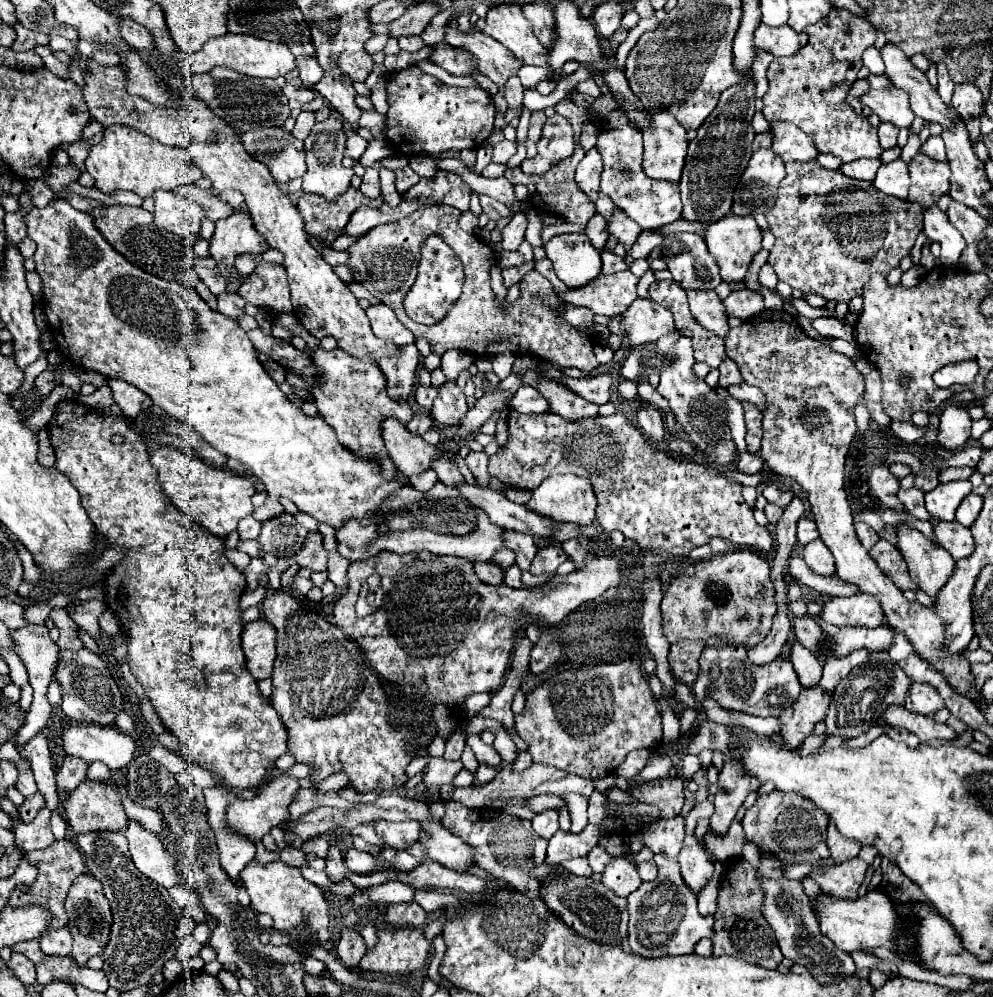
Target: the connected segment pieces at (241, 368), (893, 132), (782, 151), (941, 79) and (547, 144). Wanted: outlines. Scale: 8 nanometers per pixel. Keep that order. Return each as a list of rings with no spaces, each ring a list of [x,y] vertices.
[[[54,198],[52,204],[48,204],[46,208],[30,208],[28,214],[24,216],[26,220],[26,230],[28,230],[28,238],[32,238],[36,242],[36,254],[34,254],[34,260],[36,260],[36,274],[42,278],[43,284],[43,301],[44,312],[47,316],[49,323],[54,330],[54,339],[58,348],[62,352],[72,352],[74,360],[80,362],[80,366],[88,368],[88,370],[94,370],[94,372],[100,372],[104,376],[112,376],[112,378],[120,378],[120,380],[126,380],[128,384],[136,386],[138,390],[146,392],[152,402],[156,406],[160,406],[164,412],[168,412],[172,418],[180,418],[188,424],[192,424],[198,434],[210,442],[218,452],[226,454],[228,458],[234,458],[234,460],[240,460],[242,464],[248,466],[248,470],[252,470],[252,474],[264,484],[264,490],[270,498],[288,498],[292,500],[300,512],[306,512],[310,514],[312,518],[316,518],[318,522],[326,522],[334,528],[340,528],[346,520],[350,518],[356,518],[360,522],[366,522],[372,514],[374,514],[374,508],[378,508],[384,498],[398,490],[400,484],[396,480],[384,480],[378,472],[378,464],[376,462],[368,462],[368,460],[360,460],[358,456],[354,456],[350,450],[346,450],[334,430],[322,420],[322,418],[312,418],[312,416],[306,416],[298,406],[294,406],[292,402],[286,400],[286,394],[278,388],[278,384],[266,374],[266,370],[262,368],[262,364],[258,362],[258,356],[256,356],[256,350],[252,346],[252,342],[248,340],[246,332],[238,326],[236,320],[212,310],[194,290],[182,286],[180,282],[166,282],[162,278],[156,278],[140,268],[136,268],[134,264],[130,264],[128,260],[124,260],[124,256],[120,256],[106,240],[104,236],[100,236],[100,230],[96,228],[94,220],[90,214],[84,214],[76,208],[72,208],[66,200],[60,200],[60,198]]]
[[[882,122],[882,124],[878,126],[878,136],[880,136],[880,146],[882,146],[884,150],[894,148],[894,146],[896,146],[898,128],[892,126],[892,124],[888,124],[888,122]]]
[[[776,122],[776,124],[770,126],[770,132],[772,132],[772,138],[774,138],[772,150],[784,162],[816,160],[816,156],[820,154],[816,150],[816,146],[812,144],[812,138],[790,122]]]
[[[940,62],[938,64],[938,92],[946,104],[950,104],[950,100],[952,100],[952,90],[954,90],[954,82],[948,76],[948,68]]]
[[[554,114],[552,118],[546,120],[542,138],[538,142],[538,154],[522,162],[522,172],[542,174],[550,170],[550,166],[570,157],[574,147],[575,139],[570,122],[564,116]]]

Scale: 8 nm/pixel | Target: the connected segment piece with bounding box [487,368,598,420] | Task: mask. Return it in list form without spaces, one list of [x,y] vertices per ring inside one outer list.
[[[540,368],[528,370],[522,376],[510,374],[506,380],[502,380],[502,384],[498,387],[492,386],[487,392],[495,392],[496,390],[517,391],[522,384],[530,384],[550,402],[552,412],[564,416],[566,420],[580,420],[580,418],[588,418],[588,416],[598,414],[598,404],[592,404],[592,402],[584,400],[582,396],[576,396],[576,392],[572,392],[570,388],[564,388],[564,384],[558,384],[556,380],[542,378],[540,374],[542,374]]]

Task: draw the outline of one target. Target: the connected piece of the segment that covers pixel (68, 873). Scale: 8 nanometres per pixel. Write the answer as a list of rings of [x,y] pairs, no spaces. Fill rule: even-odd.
[[[64,838],[55,840],[46,849],[30,851],[25,856],[30,863],[38,868],[38,878],[30,886],[30,892],[28,894],[12,892],[10,906],[30,906],[30,904],[34,904],[34,906],[48,908],[48,910],[52,910],[52,928],[46,928],[46,932],[48,930],[64,928],[66,922],[68,922],[68,914],[64,910],[64,900],[66,900],[66,894],[68,894],[68,888],[72,886],[72,880],[86,870],[82,852],[78,850],[78,846],[72,840]]]

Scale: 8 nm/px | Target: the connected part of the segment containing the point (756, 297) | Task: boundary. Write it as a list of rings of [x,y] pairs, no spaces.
[[[748,288],[734,290],[730,296],[724,300],[728,316],[736,316],[740,320],[748,320],[756,314],[760,314],[760,294]]]

